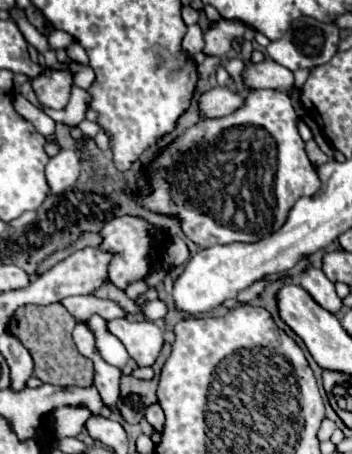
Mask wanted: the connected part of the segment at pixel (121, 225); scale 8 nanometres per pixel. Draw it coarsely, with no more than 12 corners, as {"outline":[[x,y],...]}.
{"outline":[[122,216],[102,228],[118,288],[144,280],[156,256],[156,228]]}

